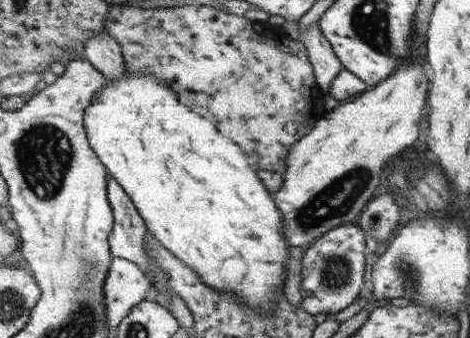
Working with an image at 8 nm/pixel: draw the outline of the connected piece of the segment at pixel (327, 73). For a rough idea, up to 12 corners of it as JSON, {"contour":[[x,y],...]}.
{"contour":[[319,21],[300,28],[300,39],[320,88],[327,93],[340,59]]}

